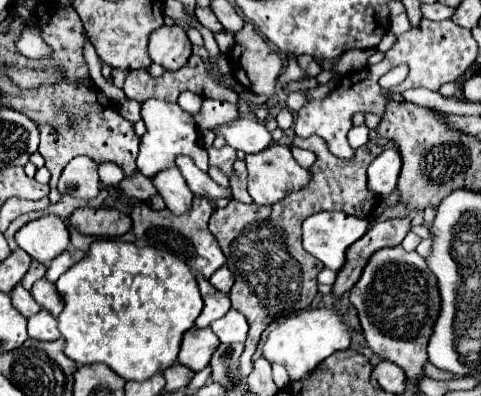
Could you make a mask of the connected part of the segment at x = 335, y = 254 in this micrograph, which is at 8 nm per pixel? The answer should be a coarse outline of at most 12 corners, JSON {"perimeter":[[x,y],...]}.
{"perimeter":[[343,212],[303,222],[303,248],[339,272],[369,222]]}

